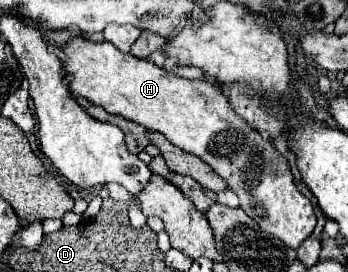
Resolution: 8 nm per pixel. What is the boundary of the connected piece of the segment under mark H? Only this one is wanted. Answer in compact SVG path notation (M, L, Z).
M72 37L68 45L62 45L62 65L66 77L70 77L70 91L76 97L86 97L90 103L100 105L108 113L122 115L134 123L144 125L150 131L160 131L166 135L168 141L176 143L182 151L188 151L196 157L200 157L204 163L208 163L226 183L228 187L240 197L240 207L258 221L258 225L280 239L284 245L298 249L304 239L308 239L316 227L316 215L312 209L310 199L306 199L296 187L294 179L288 167L288 161L274 149L272 141L262 135L260 131L254 131L248 123L244 123L240 117L236 117L234 109L230 107L228 99L208 81L204 79L182 79L176 75L166 73L162 67L138 59L130 53L118 51L112 43L94 43L84 37Z

